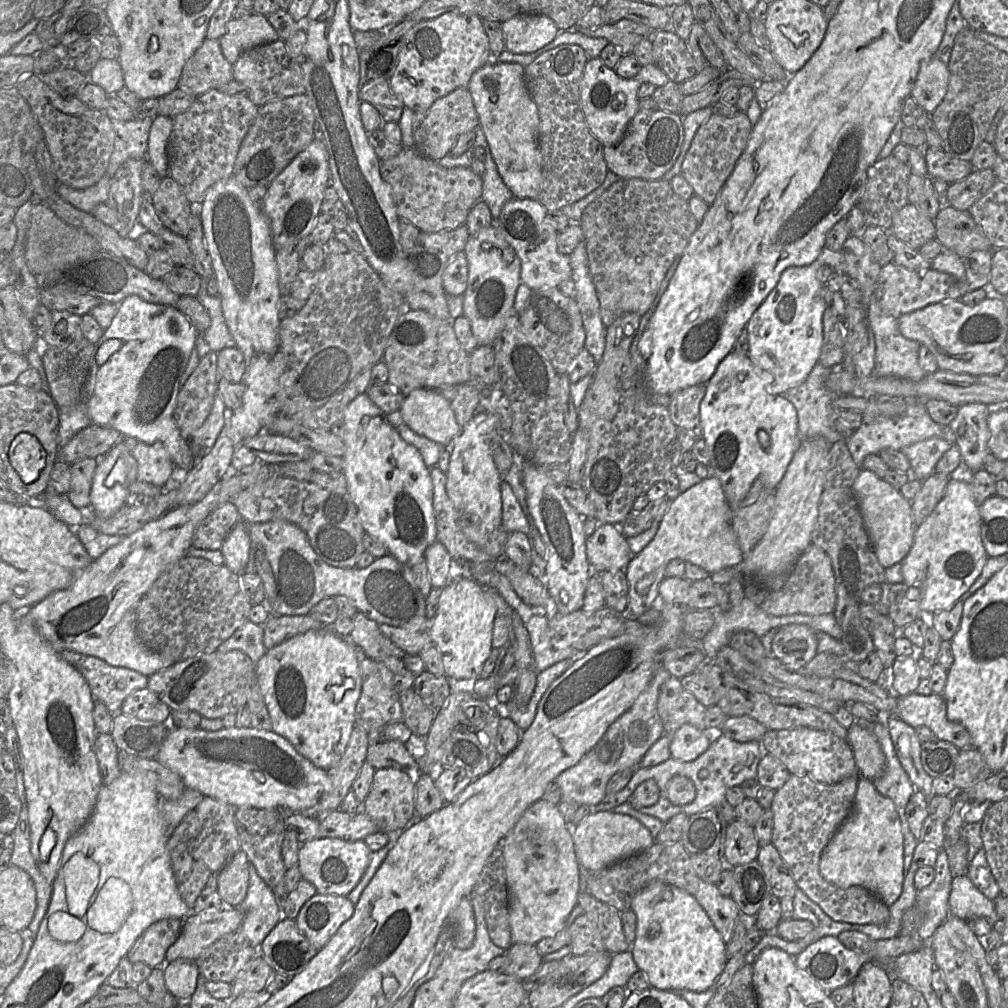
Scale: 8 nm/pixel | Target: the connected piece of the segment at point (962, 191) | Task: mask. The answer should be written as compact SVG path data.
M992 168L973 170L966 178L949 184L946 190L946 204L957 210L968 210L997 181Z

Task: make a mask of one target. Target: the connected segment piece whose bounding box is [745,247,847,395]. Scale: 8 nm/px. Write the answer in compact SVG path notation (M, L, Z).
M823 248L818 258L809 265L791 266L785 269L775 285L760 306L754 311L745 329L748 335L748 356L752 363L762 371L766 390L775 395L800 385L818 363L822 341L822 317L825 309L825 300L821 296L824 284L816 276L818 268L826 264L839 275L847 274L847 262L842 251L832 251Z

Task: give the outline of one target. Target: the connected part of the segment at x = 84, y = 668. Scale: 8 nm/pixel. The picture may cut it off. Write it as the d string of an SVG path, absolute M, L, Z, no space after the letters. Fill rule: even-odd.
M93 656L83 657L83 659L81 659L80 662L77 664L76 668L86 680L91 690L91 695L94 702L102 702L112 715L120 712L123 701L132 692L146 688L148 686L147 676L144 676L139 672L128 668L110 666L103 660ZM120 680L124 680L127 685L126 688L123 690L118 689L116 686L118 681Z

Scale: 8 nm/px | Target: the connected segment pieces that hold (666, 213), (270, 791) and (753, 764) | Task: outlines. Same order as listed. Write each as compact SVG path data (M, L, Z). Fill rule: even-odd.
M619 178L584 209L580 226L602 323L606 328L623 313L633 312L642 316L648 311L670 265L681 257L698 225L690 212L688 201L675 194L670 181L663 179Z
M199 727L195 729L184 729L184 728L171 728L165 740L162 743L161 749L158 753L156 760L169 768L171 771L178 774L183 780L187 789L193 789L199 791L204 796L211 797L217 800L226 802L234 808L289 808L295 813L299 813L308 808L313 807L318 803L320 798L325 792L330 790L330 778L328 771L316 767L312 762L300 755L293 745L284 737L271 731L265 731L255 728L222 728L218 731L205 731Z
M723 733L716 734L711 741L708 749L692 762L683 762L674 758L669 758L663 763L653 767L637 767L628 784L619 792L608 795L594 807L594 812L611 811L615 807L627 802L635 789L643 782L649 779L655 780L659 787L659 799L653 806L643 809L636 806L636 809L645 814L661 820L664 824L673 816L684 813L692 816L697 813L714 809L714 806L720 801L725 800L726 792L729 788L740 786L744 781L757 779L757 768L761 758L768 753L764 753L760 741L750 741L740 743L733 741ZM675 775L682 775L693 781L696 789L696 797L692 803L676 806L672 804L667 796L667 784Z

